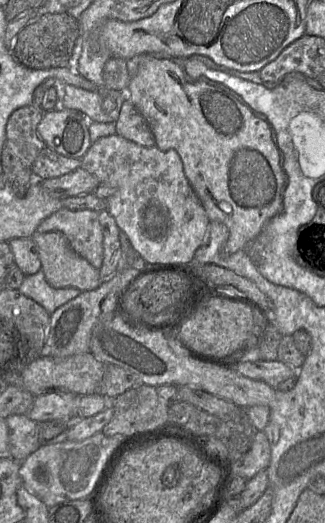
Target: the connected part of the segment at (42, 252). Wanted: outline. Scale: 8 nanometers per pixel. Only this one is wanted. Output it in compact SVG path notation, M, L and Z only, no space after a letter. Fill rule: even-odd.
M35 231L31 238L37 246L46 281L52 287L73 287L83 292L102 284L99 270L78 255L62 233Z

